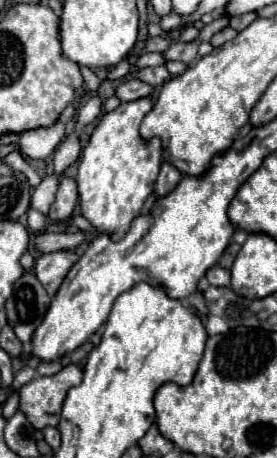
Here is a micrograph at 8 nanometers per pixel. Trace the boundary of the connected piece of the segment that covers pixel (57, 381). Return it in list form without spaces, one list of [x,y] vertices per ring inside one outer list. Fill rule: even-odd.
[[[76,364],[62,368],[54,376],[34,378],[20,388],[20,412],[34,428],[58,426],[66,392],[82,382],[82,370]]]

